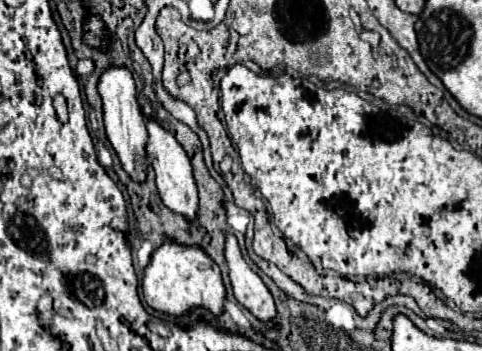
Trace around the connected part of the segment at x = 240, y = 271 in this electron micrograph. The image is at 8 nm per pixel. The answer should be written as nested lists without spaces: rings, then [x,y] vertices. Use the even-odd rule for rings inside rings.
[[[226,234],[224,256],[226,256],[228,270],[230,270],[230,284],[232,284],[232,292],[234,292],[236,300],[244,308],[248,308],[258,320],[262,320],[262,322],[272,320],[276,316],[274,298],[268,292],[262,278],[242,258],[238,240],[232,234]]]

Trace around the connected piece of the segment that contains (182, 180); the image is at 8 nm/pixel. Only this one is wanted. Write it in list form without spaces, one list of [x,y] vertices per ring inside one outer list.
[[[146,118],[146,130],[148,130],[148,142],[146,142],[146,158],[150,162],[150,166],[156,172],[156,186],[160,192],[162,202],[178,212],[184,214],[188,220],[192,220],[198,212],[198,192],[196,192],[196,182],[192,178],[192,166],[190,166],[190,158],[184,152],[184,148],[178,144],[178,140],[160,126],[158,120],[154,118]]]

